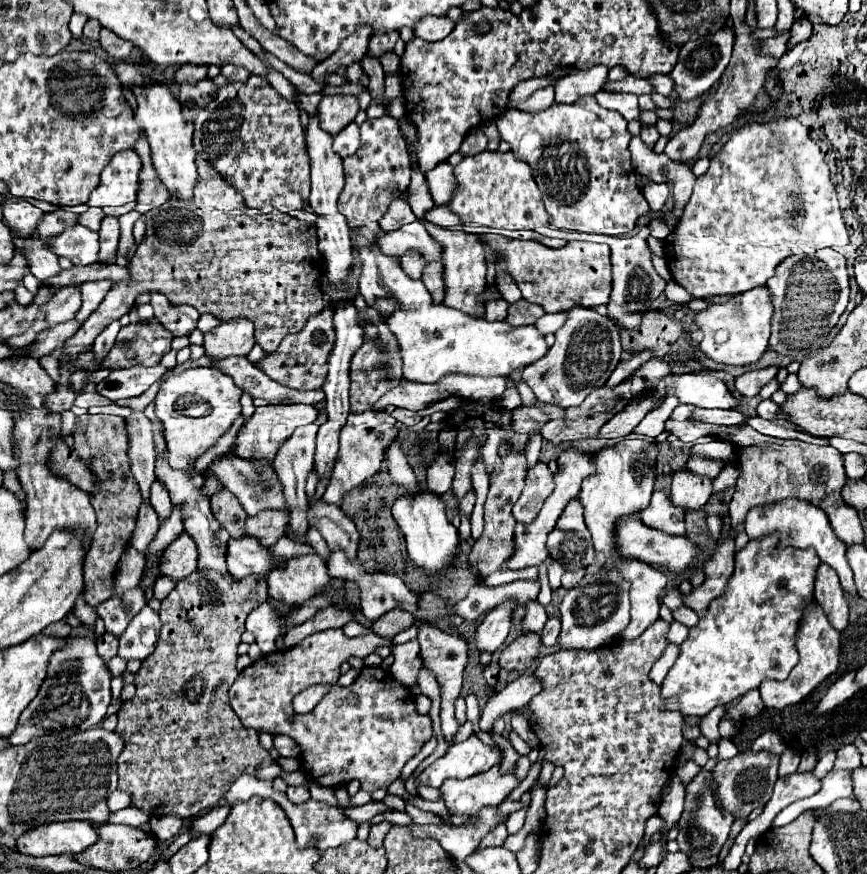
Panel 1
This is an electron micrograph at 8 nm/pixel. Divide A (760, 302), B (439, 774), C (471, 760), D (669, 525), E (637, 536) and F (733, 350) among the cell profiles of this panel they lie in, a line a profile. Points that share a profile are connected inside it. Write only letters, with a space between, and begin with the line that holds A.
A F
B C
D
E

